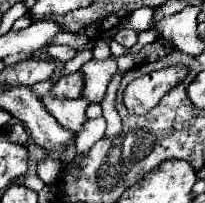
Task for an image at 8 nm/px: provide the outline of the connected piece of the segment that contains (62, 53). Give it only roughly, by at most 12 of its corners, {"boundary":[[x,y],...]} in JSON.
{"boundary":[[49,46],[43,52],[63,62],[75,58],[67,46]]}

